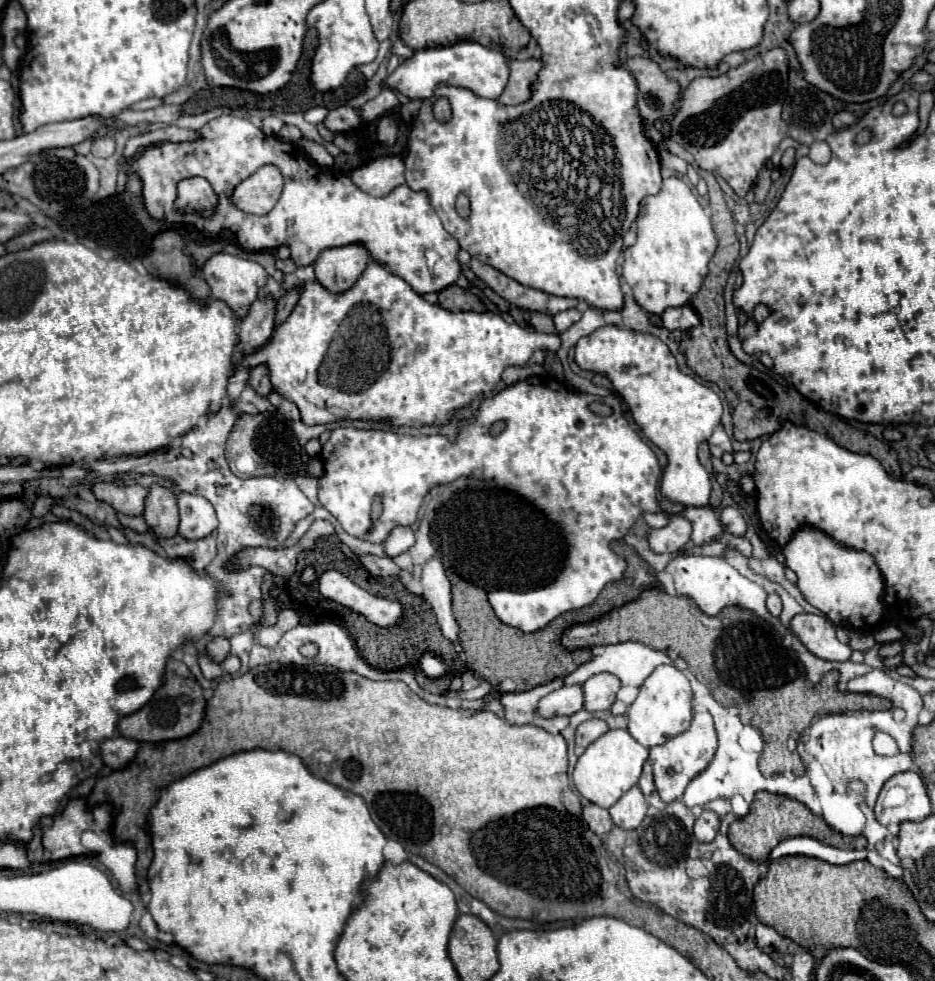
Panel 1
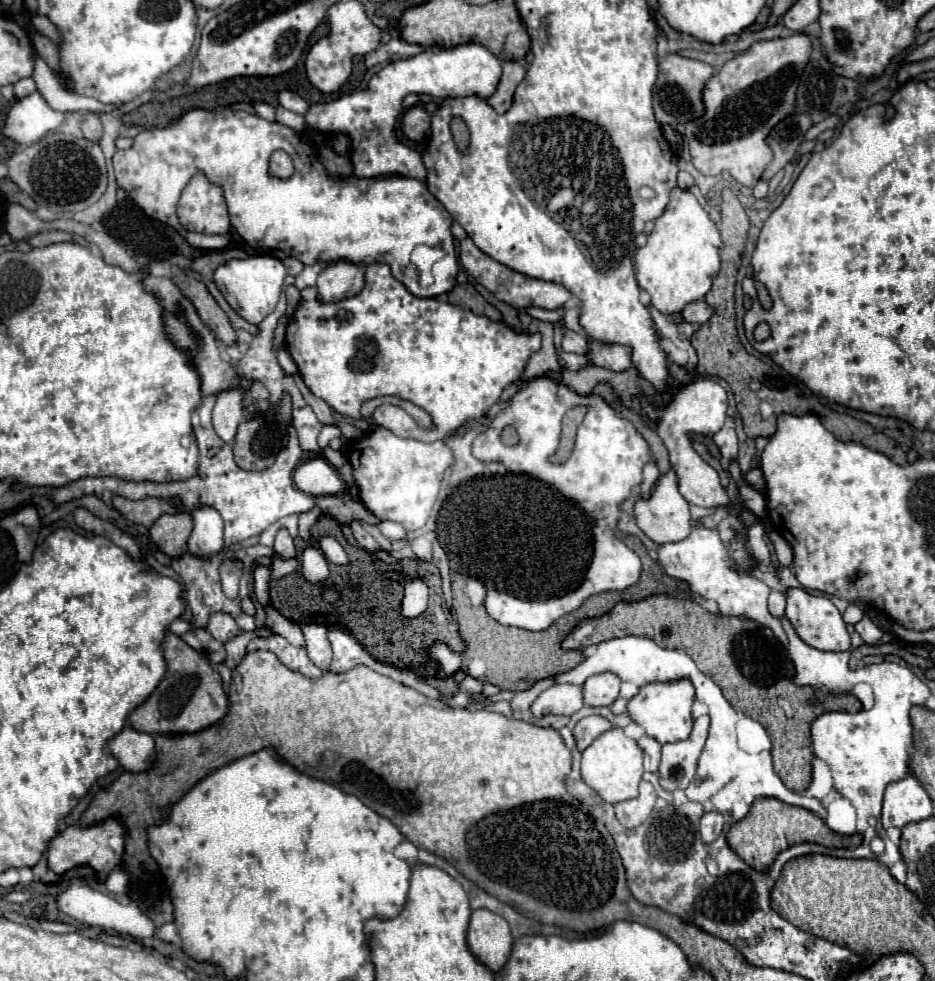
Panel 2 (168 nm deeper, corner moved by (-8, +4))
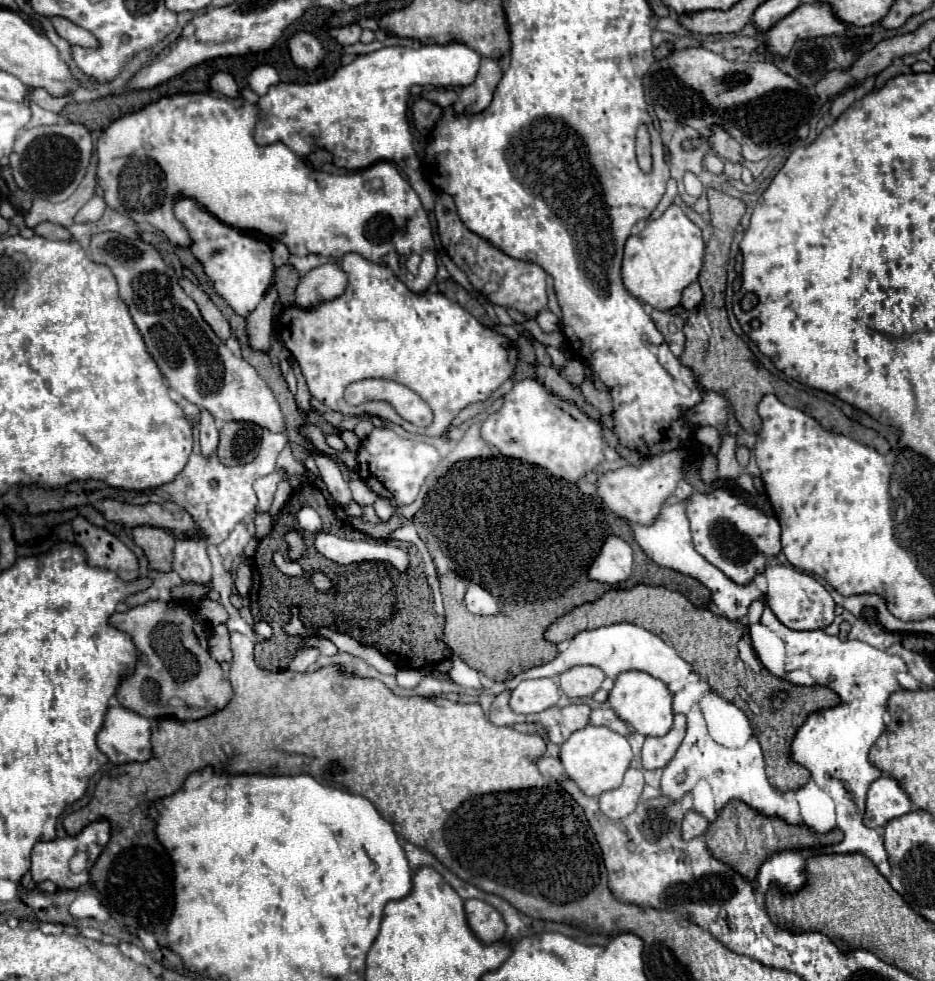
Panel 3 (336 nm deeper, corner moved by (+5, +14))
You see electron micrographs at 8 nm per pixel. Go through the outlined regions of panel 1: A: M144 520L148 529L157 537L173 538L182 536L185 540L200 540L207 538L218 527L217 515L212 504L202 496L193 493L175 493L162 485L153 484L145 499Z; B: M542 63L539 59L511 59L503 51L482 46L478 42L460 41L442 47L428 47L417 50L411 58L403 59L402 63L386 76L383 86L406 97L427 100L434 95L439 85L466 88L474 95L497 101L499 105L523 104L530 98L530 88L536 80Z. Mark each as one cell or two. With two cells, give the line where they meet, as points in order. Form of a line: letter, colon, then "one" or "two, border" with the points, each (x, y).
A: two, border (177, 493), (178, 514), (178, 534)
B: two, border (511, 59), (508, 63), (509, 74), (507, 81), (497, 100)

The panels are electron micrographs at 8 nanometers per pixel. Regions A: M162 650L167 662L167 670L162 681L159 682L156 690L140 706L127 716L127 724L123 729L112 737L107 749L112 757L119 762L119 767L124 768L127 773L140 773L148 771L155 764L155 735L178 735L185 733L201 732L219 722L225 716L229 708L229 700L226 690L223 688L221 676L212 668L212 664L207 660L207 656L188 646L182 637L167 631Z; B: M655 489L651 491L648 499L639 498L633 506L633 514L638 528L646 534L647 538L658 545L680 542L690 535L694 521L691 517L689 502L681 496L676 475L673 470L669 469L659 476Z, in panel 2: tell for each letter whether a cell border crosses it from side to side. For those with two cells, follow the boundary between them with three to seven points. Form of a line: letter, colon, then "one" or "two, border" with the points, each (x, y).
A: two, border (127, 724), (135, 730), (146, 731), (153, 736)
B: one

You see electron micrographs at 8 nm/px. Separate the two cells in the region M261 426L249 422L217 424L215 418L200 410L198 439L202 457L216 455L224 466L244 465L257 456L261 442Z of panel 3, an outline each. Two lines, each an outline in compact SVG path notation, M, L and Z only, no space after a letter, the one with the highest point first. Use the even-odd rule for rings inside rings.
M200 410L200 422L198 422L198 439L202 457L210 458L216 455L219 440L219 424L211 414Z
M249 422L219 424L216 457L229 467L252 462L260 447L261 433L261 426Z

